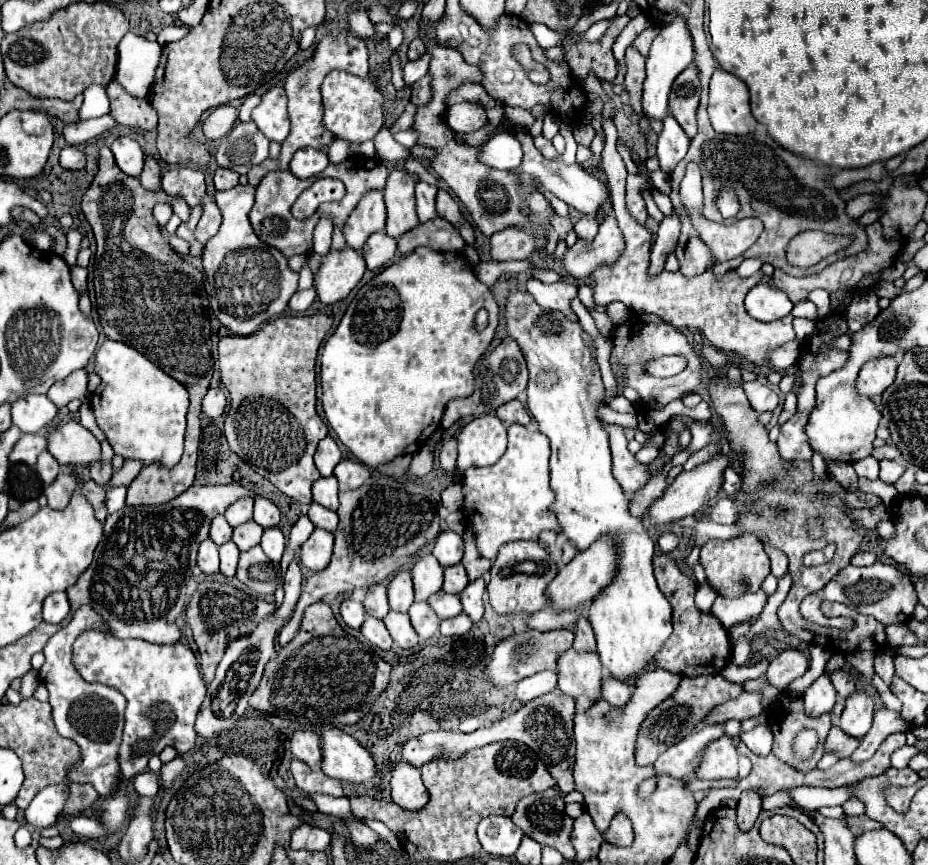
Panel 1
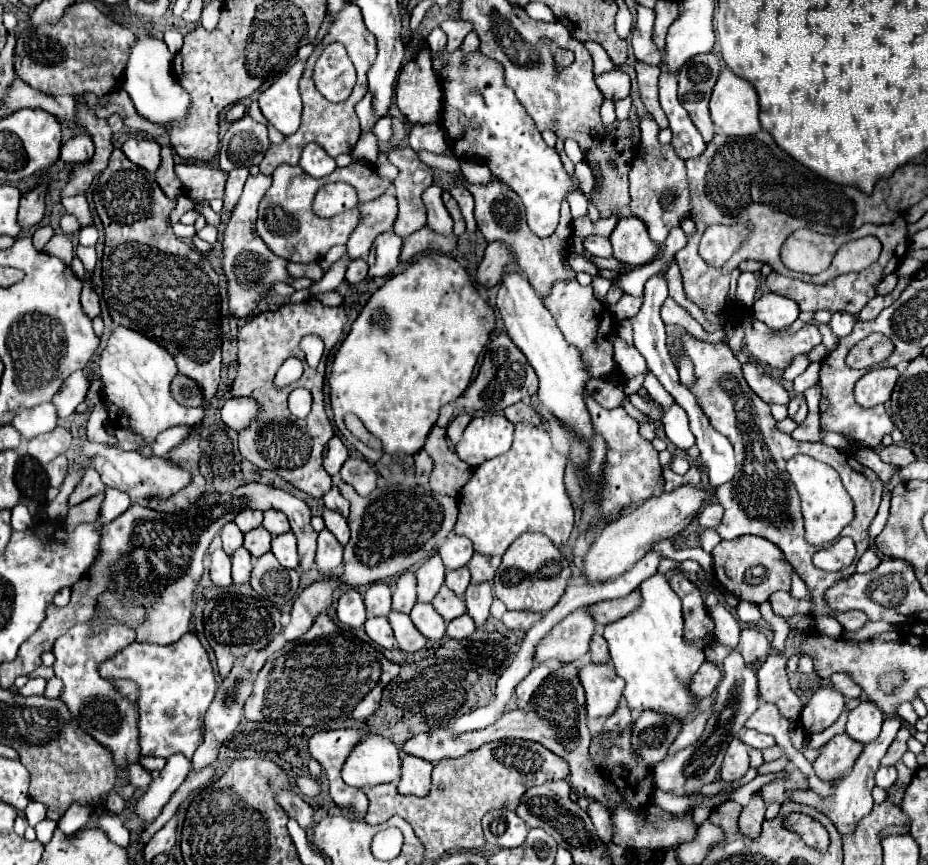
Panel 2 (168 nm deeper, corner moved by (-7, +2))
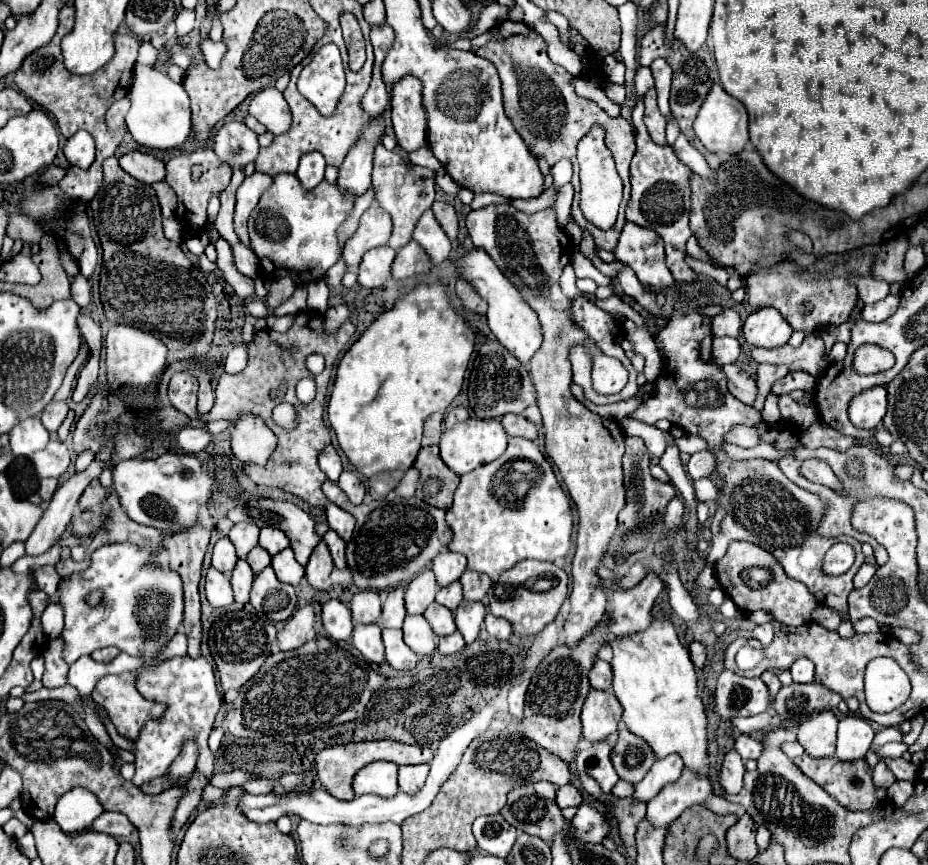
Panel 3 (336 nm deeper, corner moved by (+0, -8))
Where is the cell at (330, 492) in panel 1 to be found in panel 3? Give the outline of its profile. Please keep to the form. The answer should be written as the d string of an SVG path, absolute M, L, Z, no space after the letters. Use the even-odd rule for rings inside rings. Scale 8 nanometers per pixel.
M331 502L325 506L325 514L327 514L329 528L333 528L333 530L347 542L347 540L351 538L351 534L353 534L355 518L353 518L349 512L341 510L339 506L335 506L335 504L331 504Z

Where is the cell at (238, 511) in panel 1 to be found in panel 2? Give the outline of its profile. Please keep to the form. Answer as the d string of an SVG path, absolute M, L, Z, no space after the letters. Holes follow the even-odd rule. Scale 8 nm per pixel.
M242 510L242 512L234 518L234 522L236 522L236 526L240 528L242 534L246 534L246 532L258 528L258 526L262 526L262 520L264 520L264 518L262 518L262 512L260 512L260 510Z

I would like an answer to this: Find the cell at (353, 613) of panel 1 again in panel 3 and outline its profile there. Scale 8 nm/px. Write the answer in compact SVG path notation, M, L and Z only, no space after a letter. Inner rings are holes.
M327 600L321 610L321 620L329 638L333 638L335 642L351 640L353 620L347 604L343 604L341 600Z

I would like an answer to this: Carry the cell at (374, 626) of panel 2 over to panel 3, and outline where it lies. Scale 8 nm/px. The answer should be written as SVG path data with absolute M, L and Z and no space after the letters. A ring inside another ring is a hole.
M377 624L355 626L353 646L365 656L367 662L381 662L385 658L383 656L383 642L381 642L381 628Z

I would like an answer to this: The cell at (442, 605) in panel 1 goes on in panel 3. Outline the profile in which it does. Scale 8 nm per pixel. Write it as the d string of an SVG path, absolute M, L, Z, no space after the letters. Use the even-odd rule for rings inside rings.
M437 602L429 604L429 608L425 610L425 618L429 620L433 632L439 634L439 636L447 636L447 634L453 634L457 630L453 612L449 608L437 604Z

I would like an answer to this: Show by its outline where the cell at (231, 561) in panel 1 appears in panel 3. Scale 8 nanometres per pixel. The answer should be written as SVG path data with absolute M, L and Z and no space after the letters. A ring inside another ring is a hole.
M237 560L237 566L231 572L231 586L235 594L235 602L249 602L249 590L253 582L253 570L245 560Z

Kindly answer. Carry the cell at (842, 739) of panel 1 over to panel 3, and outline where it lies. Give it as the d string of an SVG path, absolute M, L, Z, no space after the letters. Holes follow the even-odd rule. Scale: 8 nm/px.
M799 756L793 760L799 770L809 776L811 780L815 780L829 796L835 796L835 800L839 800L839 804L843 804L847 810L869 810L871 806L877 804L875 798L875 786L871 780L871 774L867 770L867 762L865 760L853 760L853 762L845 762L839 760L835 756L831 758L823 758L823 760L815 760L813 756Z

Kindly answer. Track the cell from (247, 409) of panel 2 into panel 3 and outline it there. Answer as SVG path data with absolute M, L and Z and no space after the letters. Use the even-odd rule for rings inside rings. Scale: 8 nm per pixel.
M239 414L231 422L231 448L241 462L265 464L277 446L271 428L251 414Z

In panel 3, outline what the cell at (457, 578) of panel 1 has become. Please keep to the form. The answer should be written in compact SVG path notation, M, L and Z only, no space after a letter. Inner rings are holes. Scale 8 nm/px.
M451 582L449 586L443 586L439 592L437 592L437 598L435 598L439 604L447 606L449 610L455 610L459 606L459 602L463 600L461 596L461 582Z

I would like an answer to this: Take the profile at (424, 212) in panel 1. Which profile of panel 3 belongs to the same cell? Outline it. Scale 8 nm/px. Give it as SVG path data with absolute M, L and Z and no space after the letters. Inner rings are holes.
M431 210L421 216L413 232L413 240L423 246L423 250L431 256L433 264L443 262L451 252L451 242L447 240L447 234L443 232L443 228L439 228L439 222L435 220L435 216L431 216Z

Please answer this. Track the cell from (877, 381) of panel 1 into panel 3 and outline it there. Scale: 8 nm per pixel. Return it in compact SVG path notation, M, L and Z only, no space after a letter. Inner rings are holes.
M885 386L869 388L855 396L849 404L849 418L857 428L875 430L887 412L887 390Z

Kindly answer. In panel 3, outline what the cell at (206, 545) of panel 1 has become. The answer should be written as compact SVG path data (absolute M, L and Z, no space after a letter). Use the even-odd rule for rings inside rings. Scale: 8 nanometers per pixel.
M213 566L207 570L205 576L205 596L209 600L211 606L221 608L221 606L229 606L233 602L233 592L231 592L231 584L229 584L229 576L215 570Z

